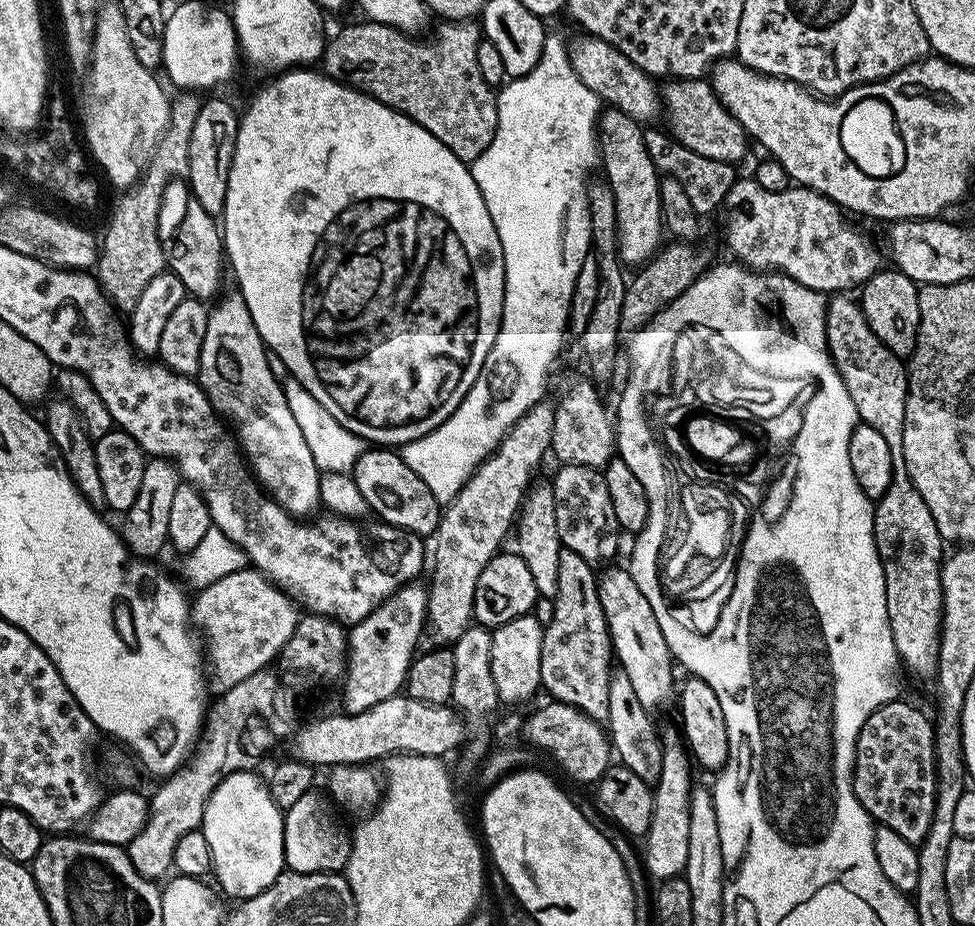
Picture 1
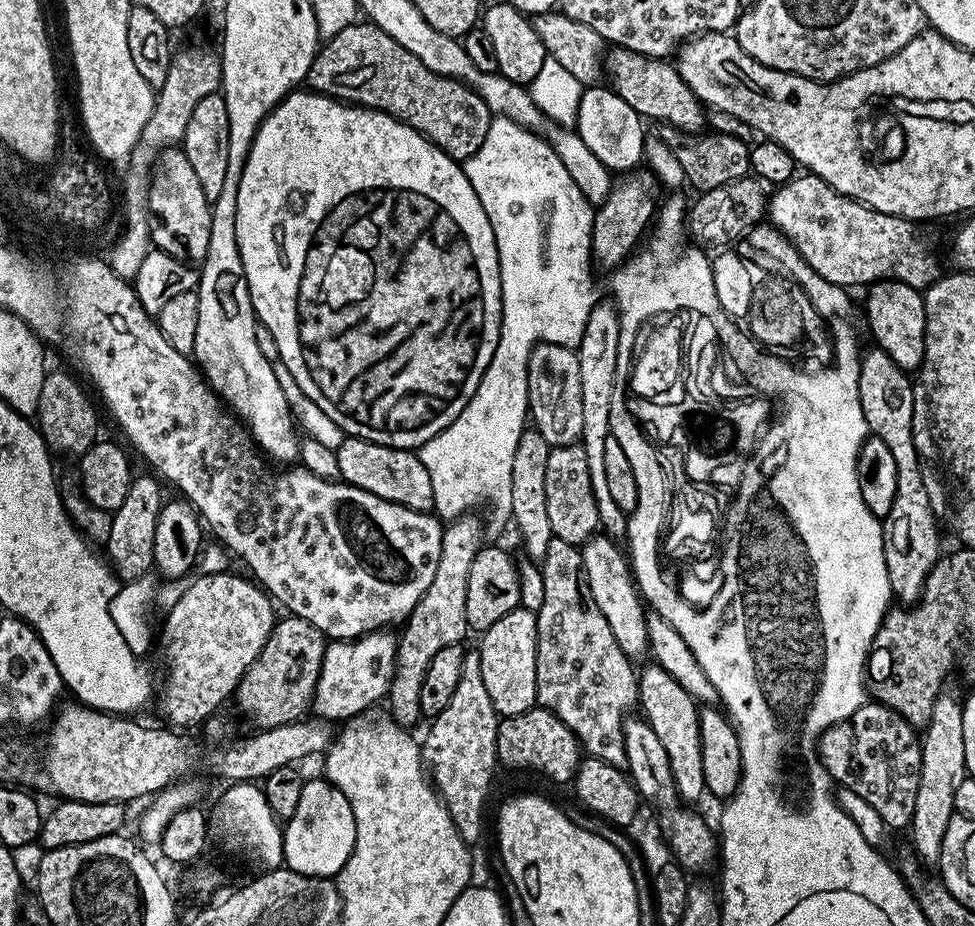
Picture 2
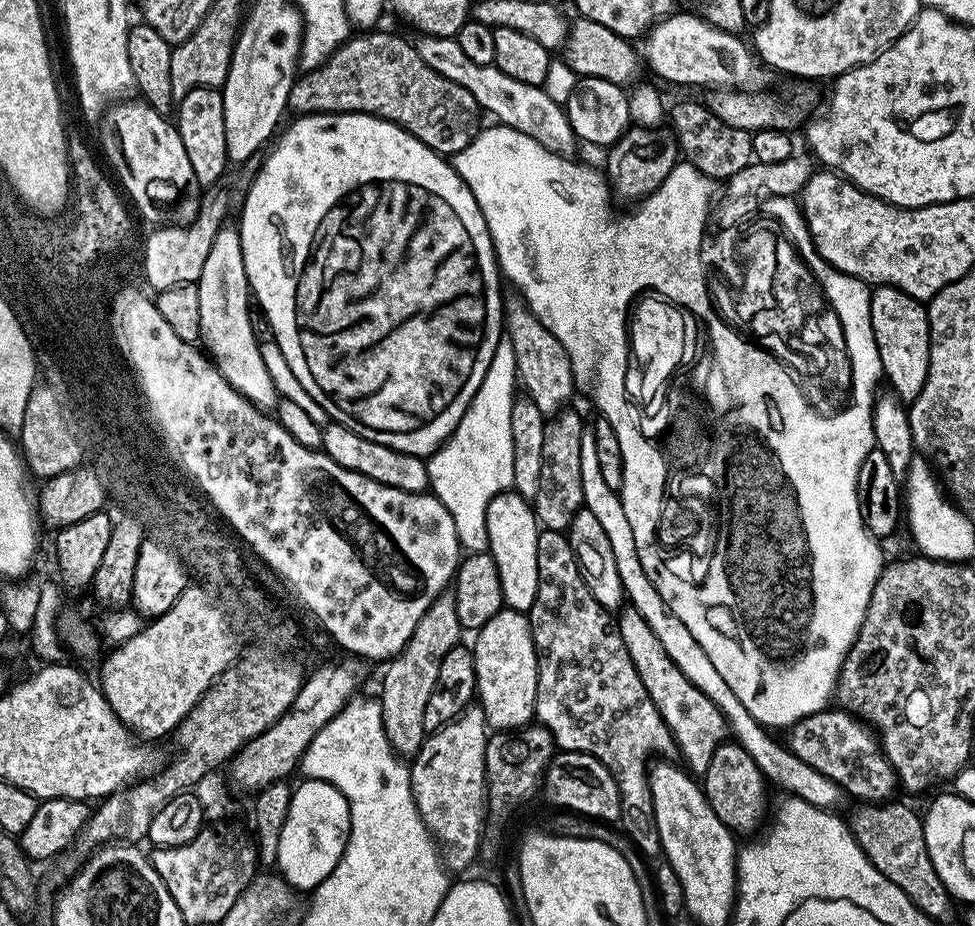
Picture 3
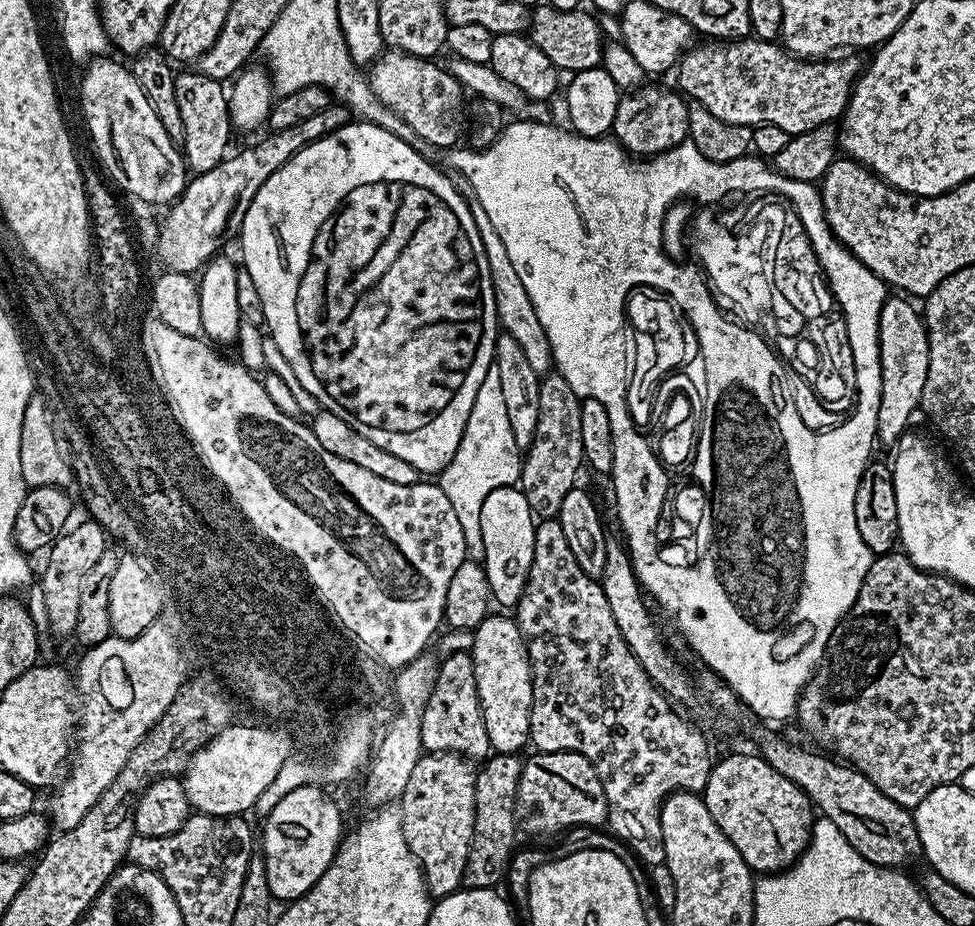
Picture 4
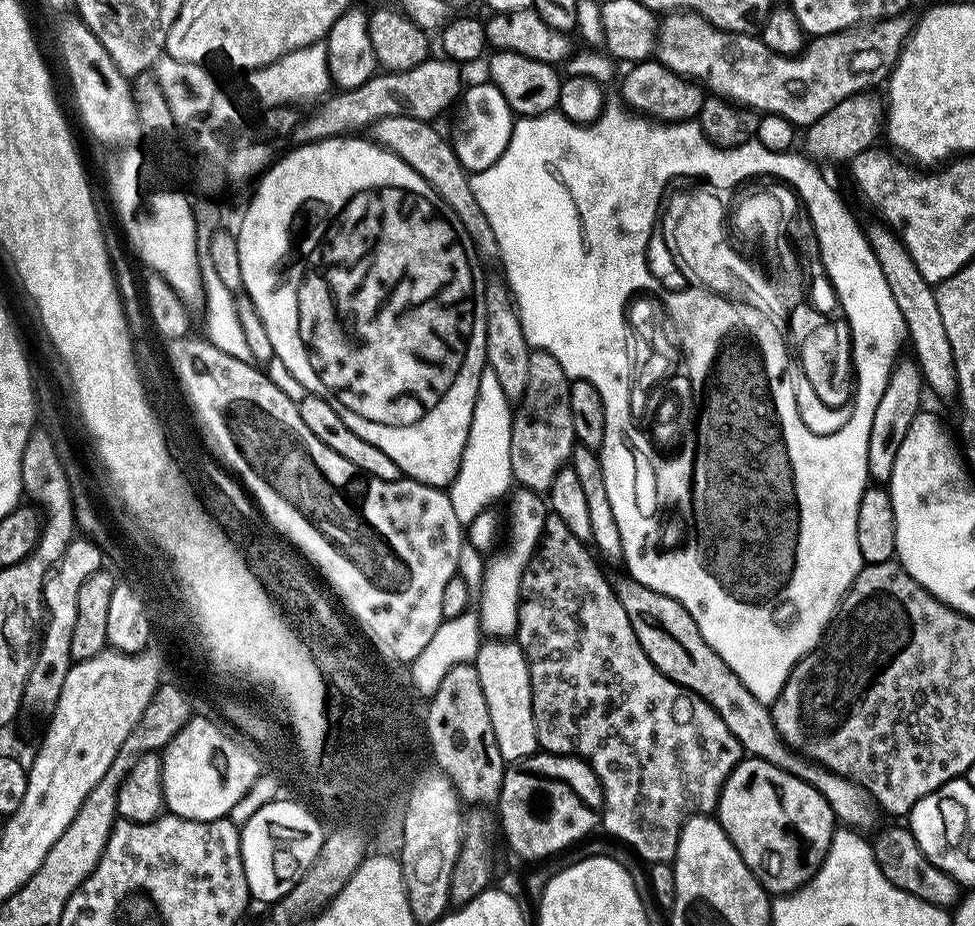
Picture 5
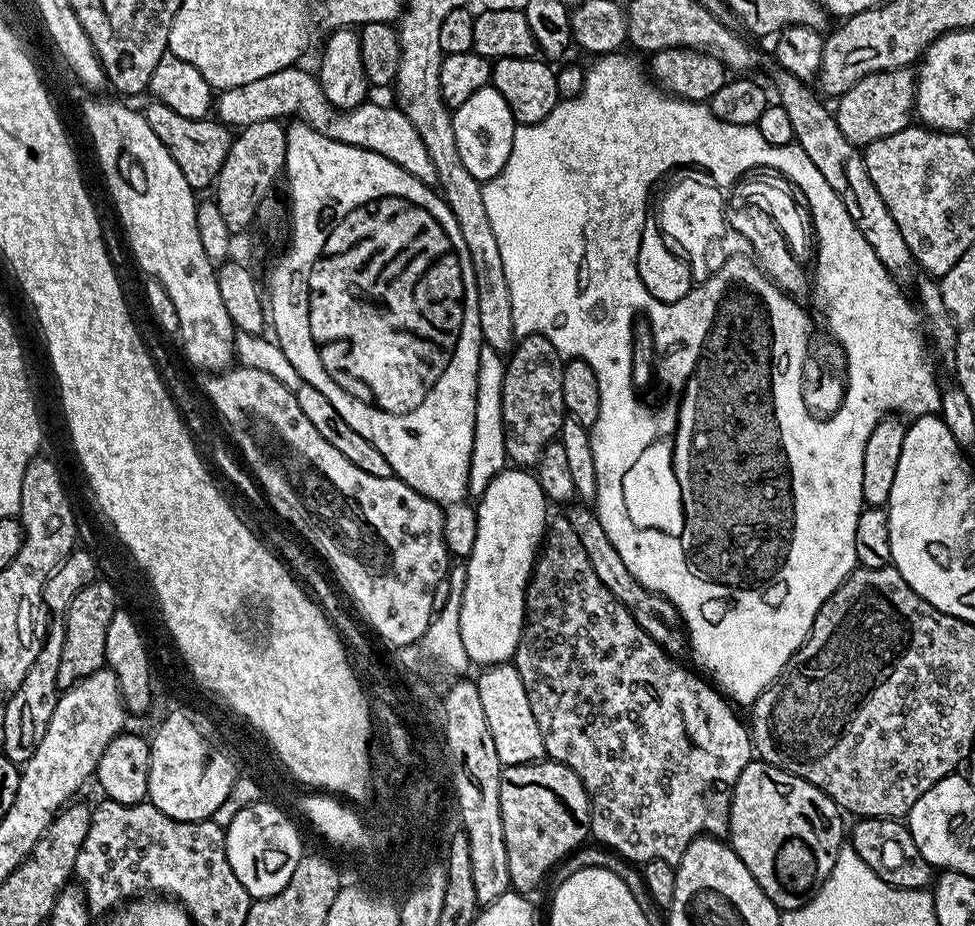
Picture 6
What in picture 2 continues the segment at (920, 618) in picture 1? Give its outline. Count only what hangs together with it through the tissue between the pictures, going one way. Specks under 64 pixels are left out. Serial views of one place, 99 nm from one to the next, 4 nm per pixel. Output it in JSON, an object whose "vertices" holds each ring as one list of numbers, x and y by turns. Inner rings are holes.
{"vertices":[[873,347,871,351,865,351,860,358,858,394,862,402,862,414,868,423,869,433,886,442,890,455,894,458,894,470,898,470,898,490,894,490,894,506,890,506,890,514,883,521,886,574,890,578,893,597,901,605,911,606,924,595,926,578,942,555,941,529,938,527,936,515,932,513,930,498,926,498,918,450,914,450,913,381,909,373,898,367,880,348]]}

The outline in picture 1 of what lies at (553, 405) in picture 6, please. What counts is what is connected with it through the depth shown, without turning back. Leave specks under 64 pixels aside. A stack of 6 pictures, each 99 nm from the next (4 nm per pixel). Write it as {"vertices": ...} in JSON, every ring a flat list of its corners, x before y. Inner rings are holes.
{"vertices":[[560,464,551,477,554,490,554,515,558,518,558,538,561,545,586,558,593,566,603,565,620,548,622,529,610,503,604,473,599,468,581,464]]}

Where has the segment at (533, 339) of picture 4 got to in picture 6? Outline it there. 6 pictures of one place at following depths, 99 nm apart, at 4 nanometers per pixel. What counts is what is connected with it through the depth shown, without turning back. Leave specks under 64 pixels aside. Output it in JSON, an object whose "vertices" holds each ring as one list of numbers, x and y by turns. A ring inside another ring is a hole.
{"vertices":[[293,66,278,70,278,74,270,74,266,78,258,78,258,82,246,82,246,86,234,86,233,88,223,89,215,97,214,116,220,123,239,130,250,126,254,122,280,120,285,118,284,116,290,115,292,111,296,111,300,115,297,117,303,123,309,124,314,130,318,130,318,134,343,144,349,144,355,148,370,150,374,154,382,154,382,158,390,158,390,162,402,166,402,170,406,170,406,174,414,174,414,178,418,178,423,184,435,185,437,179,434,162,430,162,430,154,426,151,426,142,422,142,422,134,414,126,414,122,410,122,410,118,406,118,406,114,398,106,393,106,391,103,389,103,390,105,372,103,365,102,359,104,356,108,337,110,332,107,331,102,326,98,319,79,313,73,311,76,310,73,303,72,300,66]]}

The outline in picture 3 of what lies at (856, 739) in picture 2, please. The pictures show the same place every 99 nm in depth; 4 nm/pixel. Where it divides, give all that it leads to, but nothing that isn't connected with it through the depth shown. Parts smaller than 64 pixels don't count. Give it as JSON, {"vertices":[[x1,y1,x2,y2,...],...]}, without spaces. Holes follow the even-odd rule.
{"vertices":[[843,710,832,711,815,712,799,720,797,724,792,725,786,732,786,736,788,736,786,747,795,756,802,758,802,762,806,762,806,766,826,774,826,778,833,780,847,795,849,792,856,799,856,802,879,804,891,801,893,799,892,791,897,791,898,781,892,769,892,763,888,761,886,754,880,748,880,741,875,731,850,712]]}

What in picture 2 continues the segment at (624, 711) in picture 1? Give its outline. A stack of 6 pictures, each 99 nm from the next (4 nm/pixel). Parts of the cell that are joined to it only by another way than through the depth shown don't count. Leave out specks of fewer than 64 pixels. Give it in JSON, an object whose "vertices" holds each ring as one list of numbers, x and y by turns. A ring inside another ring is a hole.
{"vertices":[[629,718,624,721,624,749,626,750,626,758,628,759,627,771,630,773,632,782,636,786,636,791,641,797,644,796,650,803,656,807,656,812,660,815,660,828,664,831,664,836,668,839,668,844,672,847,675,863,689,873,695,874,699,868,704,868,712,859,718,856,718,836,712,828,699,816,696,812,691,812,691,807,685,806,674,786,674,778,670,774,670,758,666,758,666,749,662,746,658,734,654,734,654,730,643,718]]}

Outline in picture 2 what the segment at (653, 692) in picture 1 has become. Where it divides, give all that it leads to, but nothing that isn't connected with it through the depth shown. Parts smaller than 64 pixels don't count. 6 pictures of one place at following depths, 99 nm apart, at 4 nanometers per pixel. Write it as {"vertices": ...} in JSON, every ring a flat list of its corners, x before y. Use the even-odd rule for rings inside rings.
{"vertices":[[607,534,591,536,580,548,582,562,584,563,584,578,588,581,588,589,598,602,598,610,606,618,610,630,614,630,614,638,618,638,618,646,629,658,637,658,649,651,648,647,648,616,646,604,642,599,632,569,625,553,620,553,621,545]]}

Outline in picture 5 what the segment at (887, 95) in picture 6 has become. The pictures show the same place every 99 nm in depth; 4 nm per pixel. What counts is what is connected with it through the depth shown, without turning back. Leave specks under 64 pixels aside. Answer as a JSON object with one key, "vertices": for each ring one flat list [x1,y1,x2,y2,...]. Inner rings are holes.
{"vertices":[[871,91,859,92,857,96,838,102,838,106,822,114,818,122,807,125,805,132,808,133,805,136,803,133,802,136,802,144,804,140,805,148,803,151,816,162,825,160,828,164,847,165,858,154,862,154,862,150,873,147,879,141,876,139,879,136,881,139,882,136,886,104,881,97,879,100,878,97,872,95]]}

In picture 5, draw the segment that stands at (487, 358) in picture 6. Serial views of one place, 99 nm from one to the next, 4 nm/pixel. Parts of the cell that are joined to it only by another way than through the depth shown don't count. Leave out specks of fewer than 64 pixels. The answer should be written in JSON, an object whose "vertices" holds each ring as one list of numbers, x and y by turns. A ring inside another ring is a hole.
{"vertices":[[487,366,479,379,478,398,470,422,470,434,462,458,456,465,456,476,447,489,454,514,461,524,468,525,478,514,489,511,499,496,505,497,513,485,510,470,510,430,512,429,512,402,506,398,494,370]]}

